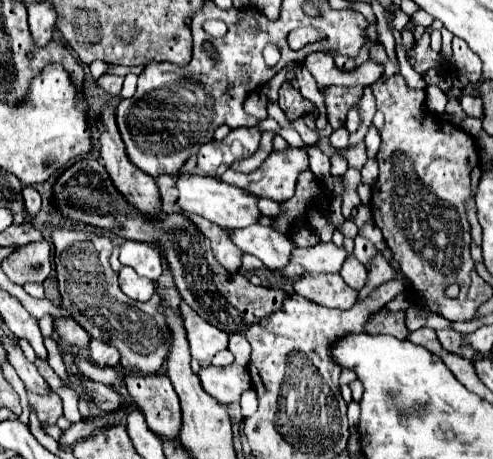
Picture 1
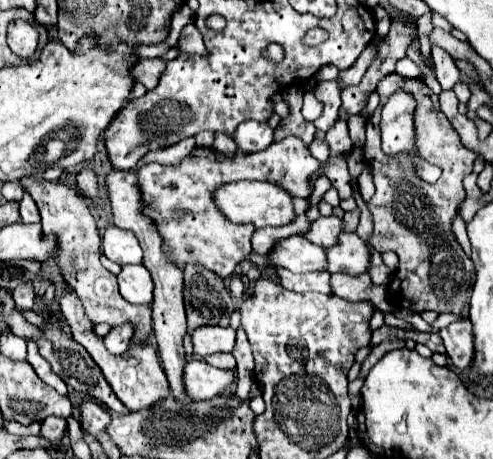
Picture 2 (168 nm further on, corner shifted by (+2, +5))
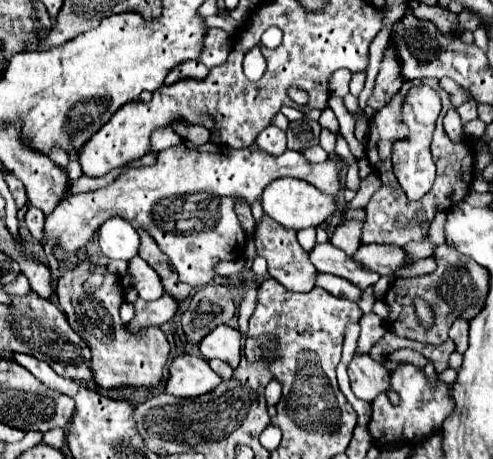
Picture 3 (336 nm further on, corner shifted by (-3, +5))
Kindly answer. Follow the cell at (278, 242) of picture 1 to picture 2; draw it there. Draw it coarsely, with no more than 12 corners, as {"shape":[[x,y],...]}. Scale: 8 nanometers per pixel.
{"shape":[[299,235],[273,243],[263,267],[325,269],[325,249]]}

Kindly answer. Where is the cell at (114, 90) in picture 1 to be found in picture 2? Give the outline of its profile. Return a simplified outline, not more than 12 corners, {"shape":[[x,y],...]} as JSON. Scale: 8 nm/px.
{"shape":[[143,59],[131,69],[131,77],[147,89],[157,85],[165,61]]}

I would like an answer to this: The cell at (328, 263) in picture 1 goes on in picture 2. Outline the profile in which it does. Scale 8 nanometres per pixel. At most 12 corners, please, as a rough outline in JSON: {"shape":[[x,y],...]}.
{"shape":[[355,233],[325,249],[329,273],[365,273],[369,249]]}

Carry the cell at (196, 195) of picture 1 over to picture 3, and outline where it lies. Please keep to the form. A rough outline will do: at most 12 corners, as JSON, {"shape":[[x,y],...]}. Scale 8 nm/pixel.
{"shape":[[282,177],[262,193],[268,217],[288,229],[318,227],[334,195]]}

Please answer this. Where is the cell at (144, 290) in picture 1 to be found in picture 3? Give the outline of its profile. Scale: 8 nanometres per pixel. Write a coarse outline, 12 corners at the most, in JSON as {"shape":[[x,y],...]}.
{"shape":[[138,255],[130,261],[132,287],[142,299],[164,295],[160,275]]}

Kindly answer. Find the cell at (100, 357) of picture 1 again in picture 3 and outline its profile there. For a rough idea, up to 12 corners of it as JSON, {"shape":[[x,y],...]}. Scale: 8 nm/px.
{"shape":[[170,293],[156,301],[138,299],[130,331],[160,327],[178,313]]}

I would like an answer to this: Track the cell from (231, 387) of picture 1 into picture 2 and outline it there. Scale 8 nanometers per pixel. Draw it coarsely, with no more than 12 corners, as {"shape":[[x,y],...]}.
{"shape":[[205,359],[185,365],[185,389],[197,401],[231,387],[233,369]]}

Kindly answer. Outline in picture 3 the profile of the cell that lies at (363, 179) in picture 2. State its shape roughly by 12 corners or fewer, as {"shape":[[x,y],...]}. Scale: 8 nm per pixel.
{"shape":[[342,223],[330,243],[352,257],[360,247],[362,223]]}

